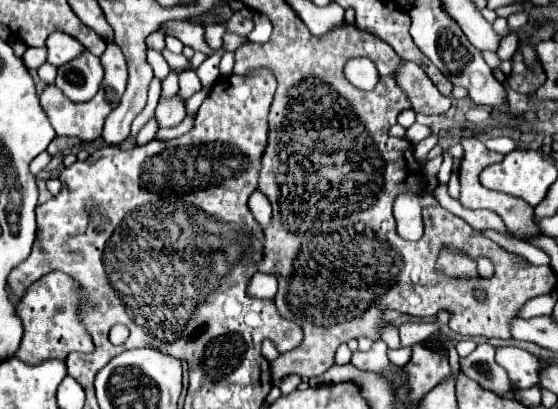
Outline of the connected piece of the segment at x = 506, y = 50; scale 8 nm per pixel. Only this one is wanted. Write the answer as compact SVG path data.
M511 33L501 40L497 51L497 55L501 61L510 60L512 58L517 50L518 42L519 39L516 33Z

